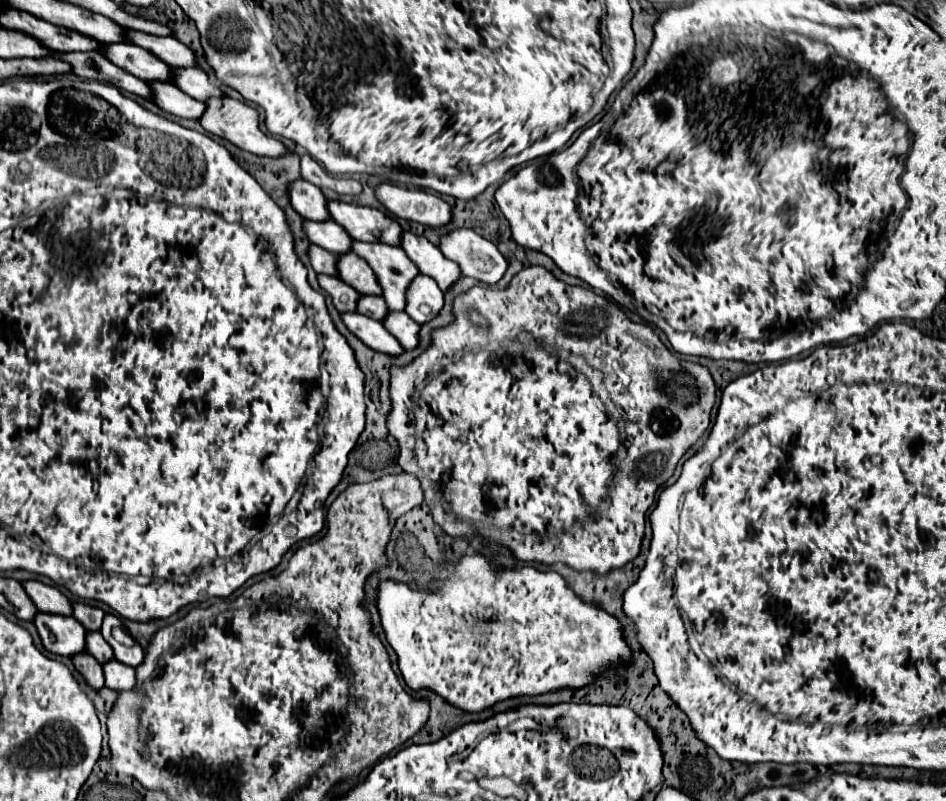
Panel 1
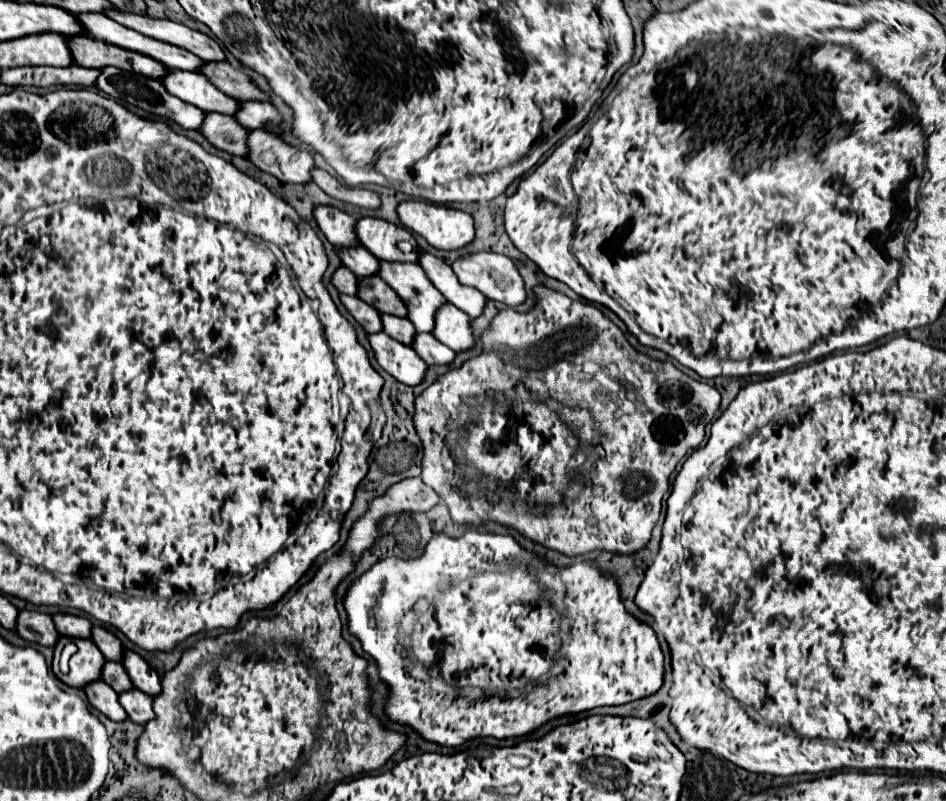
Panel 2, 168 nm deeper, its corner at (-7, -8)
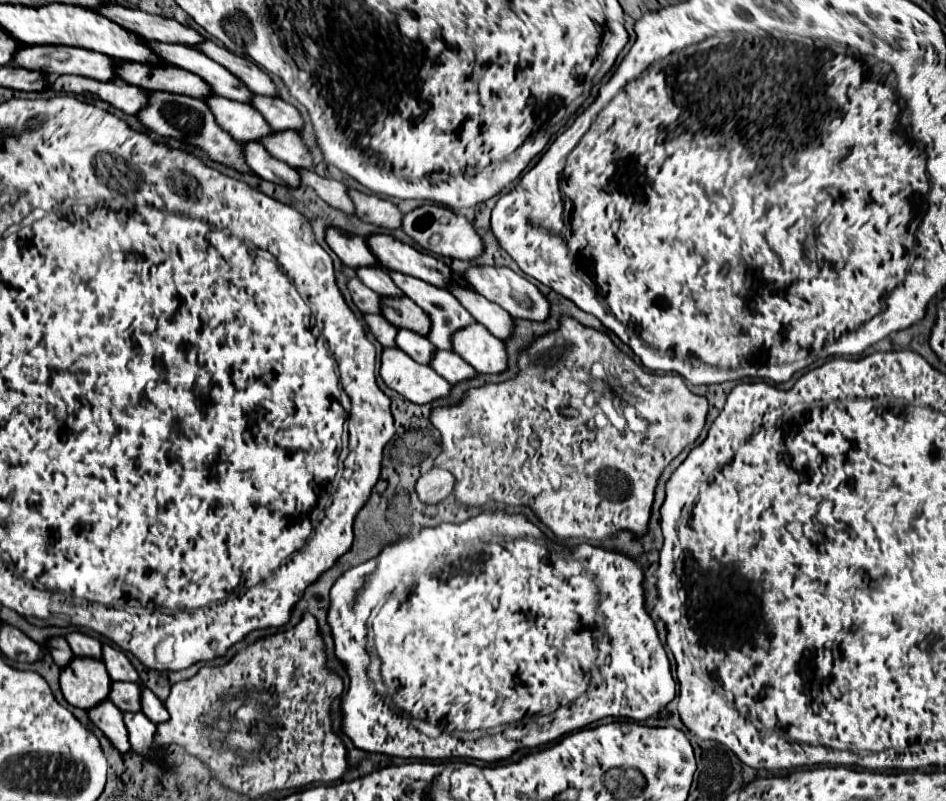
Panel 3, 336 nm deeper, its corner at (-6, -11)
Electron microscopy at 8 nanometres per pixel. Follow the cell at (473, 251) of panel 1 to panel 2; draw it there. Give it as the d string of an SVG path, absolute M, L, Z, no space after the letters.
M480 251L480 253L474 253L474 255L460 257L452 265L452 269L456 271L456 277L458 277L458 281L462 285L470 285L470 287L482 291L488 299L504 303L508 307L516 307L516 305L524 303L526 297L528 297L528 291L524 287L524 279L520 277L520 273L514 267L512 259L508 259L506 255L498 255L498 253L490 253L490 251Z

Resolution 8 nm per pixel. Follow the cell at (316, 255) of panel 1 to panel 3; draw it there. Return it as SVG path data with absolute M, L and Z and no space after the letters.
M357 278L349 280L347 284L349 292L351 292L351 298L353 298L353 304L365 314L379 314L379 294L375 294L373 290L369 290L363 282L359 282Z

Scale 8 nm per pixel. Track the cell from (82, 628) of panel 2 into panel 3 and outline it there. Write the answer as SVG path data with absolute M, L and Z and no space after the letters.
M71 632L65 636L67 644L71 646L75 656L91 656L91 658L101 658L101 642L81 634L81 632Z

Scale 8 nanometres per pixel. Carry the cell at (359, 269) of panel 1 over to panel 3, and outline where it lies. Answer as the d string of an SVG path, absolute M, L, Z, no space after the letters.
M383 296L381 298L381 314L397 328L407 328L417 334L427 336L427 328L431 326L427 314L407 296Z

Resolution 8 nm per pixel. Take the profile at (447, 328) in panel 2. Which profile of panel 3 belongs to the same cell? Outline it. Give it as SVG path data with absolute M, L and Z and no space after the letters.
M469 324L451 336L453 350L477 372L491 374L507 368L505 344L481 324Z

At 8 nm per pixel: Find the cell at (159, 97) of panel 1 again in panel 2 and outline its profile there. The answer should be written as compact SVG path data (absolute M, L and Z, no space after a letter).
M206 113L200 133L216 149L238 157L248 157L248 131L240 123L236 123L234 117L224 117L220 113Z

